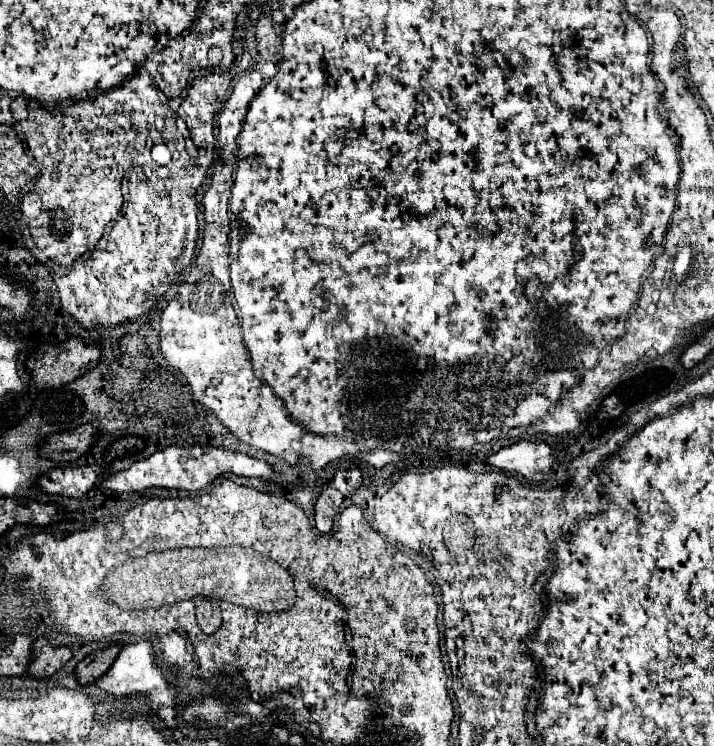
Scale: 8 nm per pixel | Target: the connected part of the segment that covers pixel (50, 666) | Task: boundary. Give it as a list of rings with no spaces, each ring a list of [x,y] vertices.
[[[38,637],[32,643],[32,659],[28,665],[28,675],[36,679],[50,677],[66,661],[70,661],[70,657],[72,657],[70,647],[52,647],[46,637]]]

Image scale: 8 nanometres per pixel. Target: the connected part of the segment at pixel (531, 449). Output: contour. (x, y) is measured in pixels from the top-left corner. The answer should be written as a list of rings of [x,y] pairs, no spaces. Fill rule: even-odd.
[[[518,441],[510,447],[502,447],[498,453],[488,457],[488,465],[508,473],[520,473],[528,481],[544,481],[554,465],[552,449],[546,443]]]

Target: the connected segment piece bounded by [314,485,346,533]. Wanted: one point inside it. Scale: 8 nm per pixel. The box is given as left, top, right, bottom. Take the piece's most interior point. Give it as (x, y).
(330, 499)

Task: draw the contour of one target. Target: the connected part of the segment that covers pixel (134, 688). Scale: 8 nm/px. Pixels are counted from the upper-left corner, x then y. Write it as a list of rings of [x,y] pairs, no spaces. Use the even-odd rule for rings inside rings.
[[[140,641],[134,645],[126,645],[118,657],[112,663],[112,669],[108,669],[98,681],[96,685],[102,691],[108,691],[114,697],[130,697],[130,693],[142,693],[146,695],[150,709],[162,717],[162,721],[168,725],[169,728],[176,726],[176,711],[174,711],[174,691],[168,687],[168,683],[164,681],[160,669],[154,663],[154,653],[152,653],[152,645],[148,641]]]

